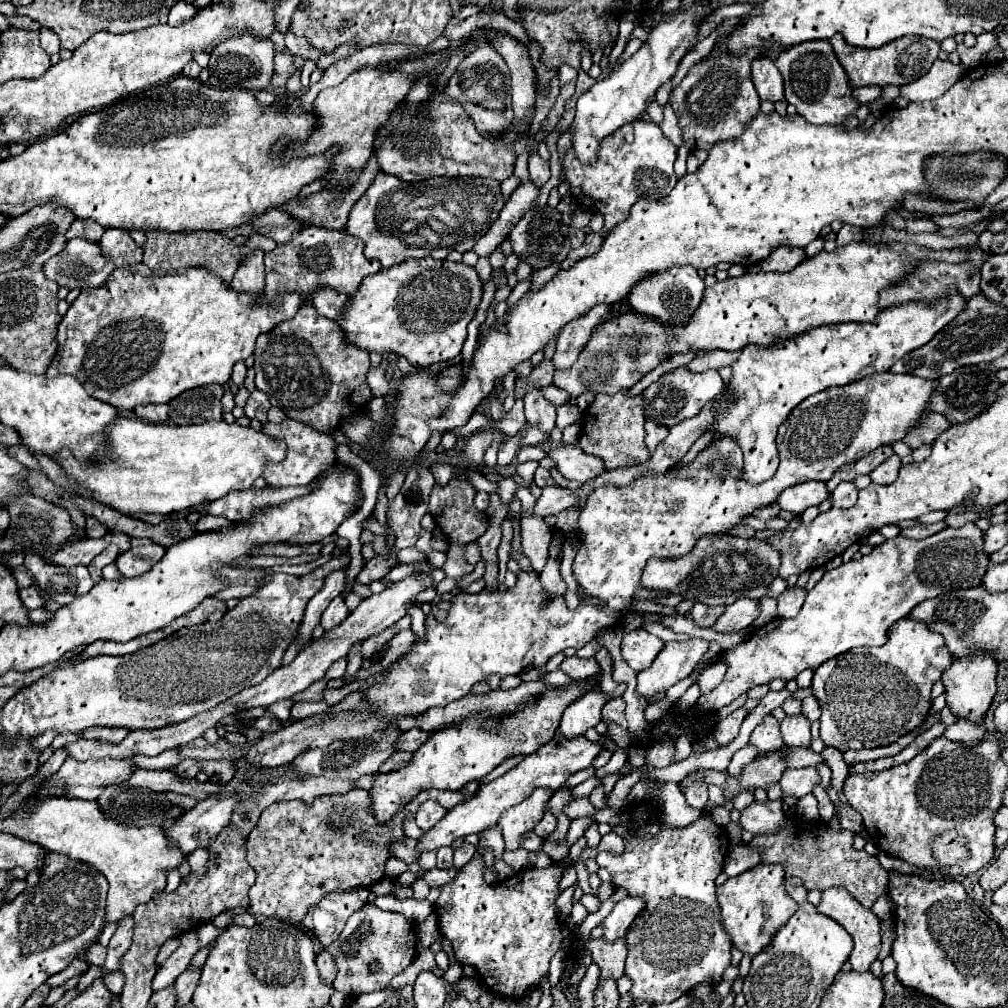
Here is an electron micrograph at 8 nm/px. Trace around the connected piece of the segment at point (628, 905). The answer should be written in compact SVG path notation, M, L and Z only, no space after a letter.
M626 896L624 900L620 900L614 906L614 910L602 922L604 940L606 942L616 942L618 938L622 938L626 934L626 930L630 928L630 924L634 922L634 918L642 912L642 908L644 908L642 898Z

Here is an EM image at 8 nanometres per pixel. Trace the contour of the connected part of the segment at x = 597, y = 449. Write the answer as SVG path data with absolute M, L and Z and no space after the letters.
M618 390L616 394L596 394L594 402L584 410L580 420L580 440L578 446L596 458L604 460L608 470L618 466L632 466L634 462L644 462L650 450L644 444L644 408L642 394L630 396L630 390Z

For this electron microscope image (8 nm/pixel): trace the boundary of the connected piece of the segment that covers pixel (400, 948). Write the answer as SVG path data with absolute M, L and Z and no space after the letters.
M366 904L348 918L340 936L330 946L326 946L338 966L338 976L332 986L346 996L384 990L390 986L392 978L402 974L414 960L414 946L416 932L412 922L408 922L398 912L384 912L376 904Z

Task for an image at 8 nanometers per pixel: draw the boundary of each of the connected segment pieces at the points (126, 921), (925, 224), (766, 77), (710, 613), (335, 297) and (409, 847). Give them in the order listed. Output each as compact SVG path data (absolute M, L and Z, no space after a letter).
M131 915L125 916L121 920L118 920L118 928L108 944L108 958L106 958L106 964L102 966L104 972L116 972L118 970L118 962L122 958L122 954L130 948L132 943L134 929L134 920Z
M906 220L906 230L908 232L934 232L938 230L938 226L930 220Z
M760 56L752 62L752 82L762 100L776 102L784 98L782 74L768 56Z
M698 602L698 604L692 606L688 616L694 620L696 626L706 626L708 628L708 626L712 626L718 620L722 610L724 610L724 606L706 606L706 604Z
M318 290L318 294L314 294L314 308L318 310L318 314L342 322L346 300L346 294L334 294L334 290Z
M402 836L402 840L398 838L398 840L394 840L394 842L390 844L390 852L392 852L396 858L404 860L406 864L412 864L418 860L418 853L415 849L416 844L417 842L412 842L412 838Z

